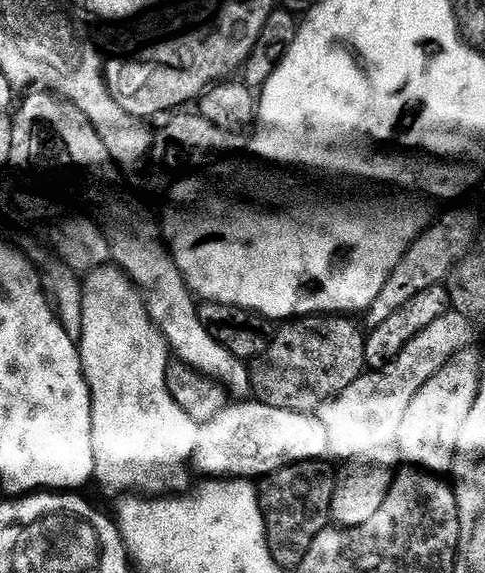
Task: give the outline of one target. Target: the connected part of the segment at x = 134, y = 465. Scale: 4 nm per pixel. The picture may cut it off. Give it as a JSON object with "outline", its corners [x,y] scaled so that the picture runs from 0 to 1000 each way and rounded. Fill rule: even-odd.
{"outline":[[[219,461],[202,462],[198,468],[186,469],[181,473],[184,480],[173,480],[171,485],[171,551],[167,553],[167,581],[163,585],[163,609],[167,613],[167,644],[175,647],[175,661],[184,672],[184,689],[188,691],[188,775],[192,777],[192,794],[196,796],[196,824],[192,825],[198,846],[208,846],[216,855],[235,855],[241,866],[365,866],[375,859],[388,857],[390,848],[390,813],[394,820],[394,808],[400,805],[402,794],[410,784],[410,740],[402,733],[394,733],[394,726],[386,726],[386,719],[377,719],[377,712],[369,712],[369,705],[361,705],[361,698],[353,691],[353,684],[344,677],[344,642],[348,640],[353,630],[353,613],[344,599],[340,599],[340,590],[332,583],[332,576],[320,564],[311,558],[307,550],[307,541],[299,534],[299,520],[293,517],[291,508],[285,506],[282,497],[268,489],[264,478],[256,471],[243,468],[239,462],[227,461],[227,464],[216,464]]]}

